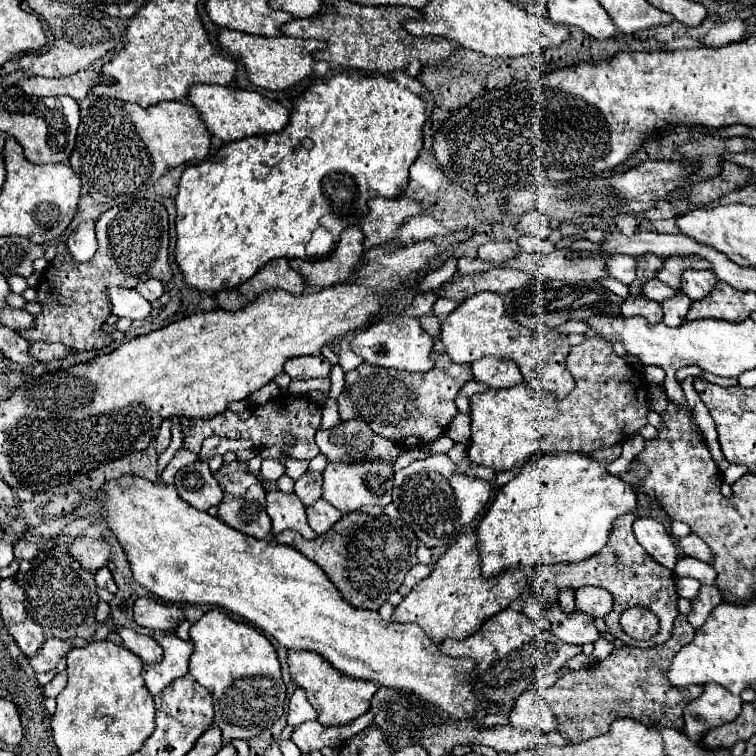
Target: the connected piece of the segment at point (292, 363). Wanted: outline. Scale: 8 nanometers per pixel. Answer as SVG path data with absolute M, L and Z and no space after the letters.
M298 356L284 364L284 372L292 380L310 380L310 378L328 378L330 362L324 356Z

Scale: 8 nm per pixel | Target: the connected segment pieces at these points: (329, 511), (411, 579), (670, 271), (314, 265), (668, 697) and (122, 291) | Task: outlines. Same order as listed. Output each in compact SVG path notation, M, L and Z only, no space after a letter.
M320 498L318 502L314 502L314 504L306 510L306 514L308 514L308 524L310 524L310 528L312 528L318 536L326 534L326 530L330 530L330 526L334 526L334 524L342 518L342 514L340 514L334 506L330 506L328 502L324 502L322 498Z
M416 564L416 566L412 566L412 568L408 570L406 580L402 582L402 586L400 586L398 592L400 592L402 596L406 596L406 594L412 590L412 586L416 586L420 580L424 580L430 572L432 572L430 566L424 566L424 564Z
M674 256L668 258L662 266L662 270L656 274L656 278L668 286L672 286L676 292L682 292L680 288L680 278L682 270L700 270L700 268L710 268L710 262L702 258L690 258L690 256Z
M350 226L342 232L334 254L322 260L290 260L292 268L300 272L310 286L334 286L352 282L364 254L364 232L360 226Z
M682 614L676 618L674 630L674 636L660 646L648 650L632 646L616 648L604 662L592 662L582 670L558 678L554 686L546 688L542 692L542 700L558 718L558 732L572 742L584 742L606 734L618 718L634 718L644 726L684 730L682 708L692 698L698 698L704 688L674 688L668 682L668 670L674 654L678 654L680 648L690 644L694 638L694 628Z
M110 288L108 298L112 304L112 314L120 318L142 320L150 314L150 302L132 288Z

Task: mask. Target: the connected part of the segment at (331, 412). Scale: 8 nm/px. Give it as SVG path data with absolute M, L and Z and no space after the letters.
M326 400L324 410L322 410L322 422L320 422L320 428L318 428L318 430L334 428L334 426L338 426L340 422L342 422L342 420L340 420L340 414L338 414L338 408L336 408L336 400Z

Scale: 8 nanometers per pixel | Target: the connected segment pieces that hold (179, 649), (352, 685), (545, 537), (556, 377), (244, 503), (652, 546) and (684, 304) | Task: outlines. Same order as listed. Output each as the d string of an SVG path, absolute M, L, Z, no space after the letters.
M162 632L162 634L154 634L154 640L160 642L162 650L164 650L164 658L160 664L156 666L148 666L144 664L144 680L146 686L152 694L160 692L162 688L166 688L174 678L180 678L188 672L188 658L192 654L192 642L190 640L180 640L176 634L172 632Z
M288 652L288 666L292 680L304 688L308 702L318 712L318 722L324 726L344 726L356 720L358 716L366 714L370 710L370 700L376 692L376 686L372 682L364 680L352 680L348 676L342 676L336 670L330 670L328 662L320 658L314 652Z
M552 452L528 460L514 480L500 488L478 524L482 576L490 578L508 568L582 562L602 550L616 518L636 508L634 486L608 474L606 466L584 452Z
M478 292L466 298L462 304L458 304L456 310L446 320L442 320L442 344L444 352L456 364L470 364L484 356L510 358L518 364L524 380L532 384L538 392L544 392L544 388L550 390L570 388L570 374L566 372L564 366L564 360L572 348L568 342L568 334L544 326L540 326L538 330L520 326L506 314L506 306L500 294Z
M240 462L222 466L216 472L216 480L224 490L224 498L218 506L218 518L238 532L254 536L258 540L266 540L270 536L270 518L266 514L266 492L262 488L262 482L248 472L246 464L240 464Z
M638 518L634 522L634 536L640 542L640 546L662 566L668 570L676 568L676 562L680 558L676 538L664 528L664 524L656 518Z
M676 294L674 298L664 300L662 302L664 324L668 324L668 326L680 326L684 322L684 316L686 316L690 304L692 304L692 300L686 298L684 294Z

